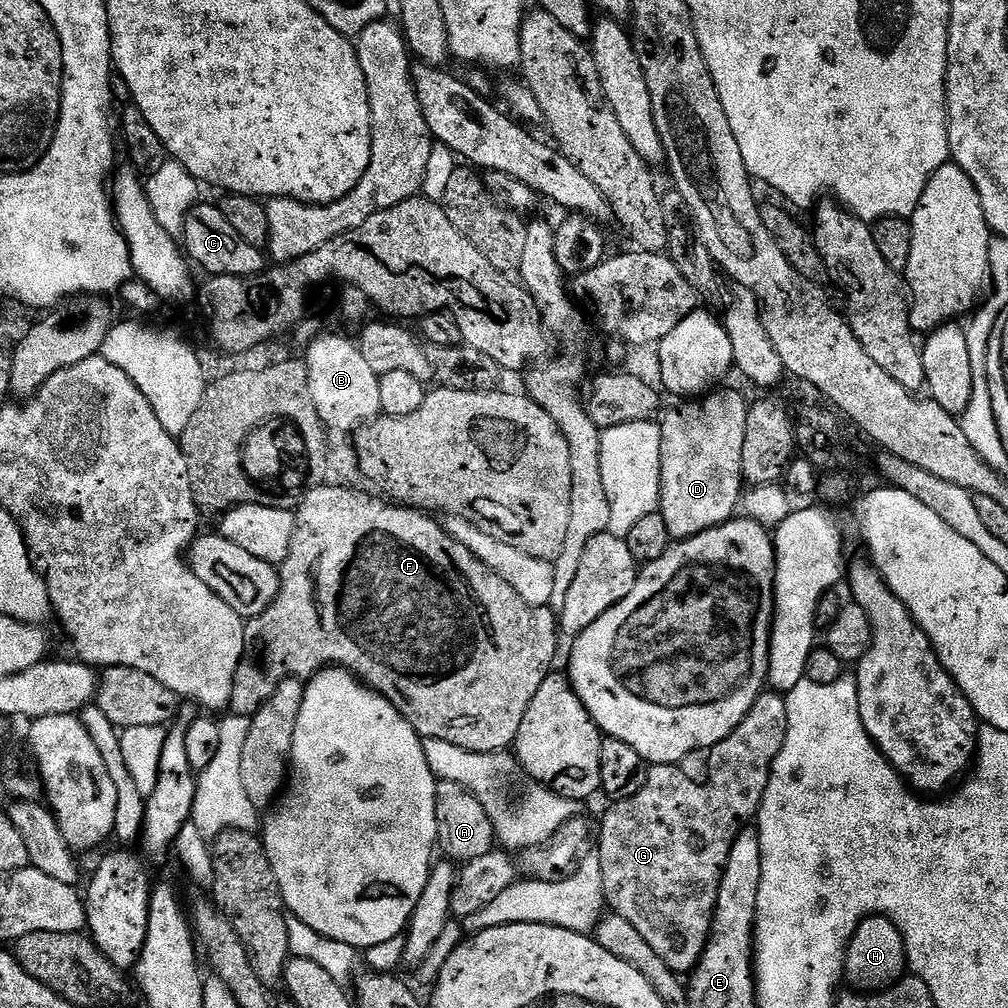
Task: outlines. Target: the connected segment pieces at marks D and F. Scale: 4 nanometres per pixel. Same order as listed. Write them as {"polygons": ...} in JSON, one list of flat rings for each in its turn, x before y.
{"polygons":[[[718,388,703,397,688,400,670,409,660,420,660,507,659,512,666,528,677,541,697,536,733,519,744,492,742,470,743,439,749,401,736,390]],[[327,482,312,488,301,498,295,509,294,542,290,542,290,554,286,554,283,564,278,568,278,594,265,612,251,617,245,623,244,657,240,659,238,674,234,674,231,715,251,718,274,694,274,690,283,680,311,678,317,672,335,666,352,673,360,683,386,697,424,740,442,738,442,742,458,746,464,752,503,752,511,749,516,743,518,726,522,726,522,717,526,714,534,694,538,694,538,686,542,686,542,682,553,671,556,643,562,640,557,613,551,607,530,606,530,602,526,602,526,598,522,598,522,594,518,594,518,590,514,590,510,582,498,578,498,574,494,574,490,566,483,564,474,554,470,554,470,550,466,550,466,546,462,546,462,542,454,539,439,519,421,514,408,506,397,506,379,495,371,496,370,493,359,492,356,488,331,486,332,484]]]}

